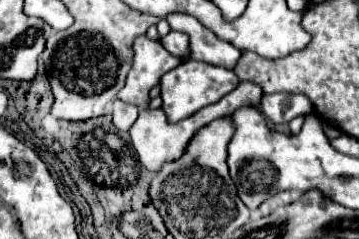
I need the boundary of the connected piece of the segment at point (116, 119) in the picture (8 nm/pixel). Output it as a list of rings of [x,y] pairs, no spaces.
[[[119,99],[113,103],[113,125],[115,125],[121,133],[125,133],[125,131],[131,129],[131,125],[133,125],[135,119],[137,119],[137,115],[139,115],[139,107],[121,103]]]

